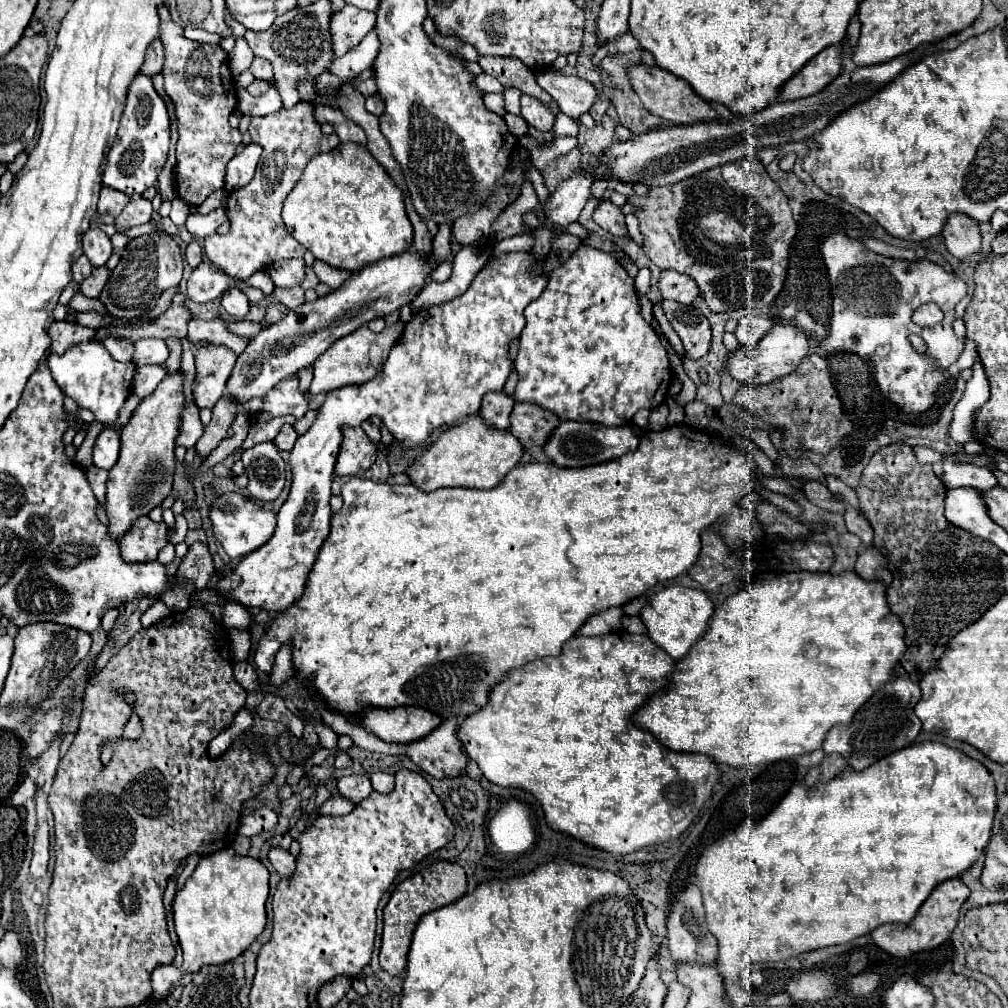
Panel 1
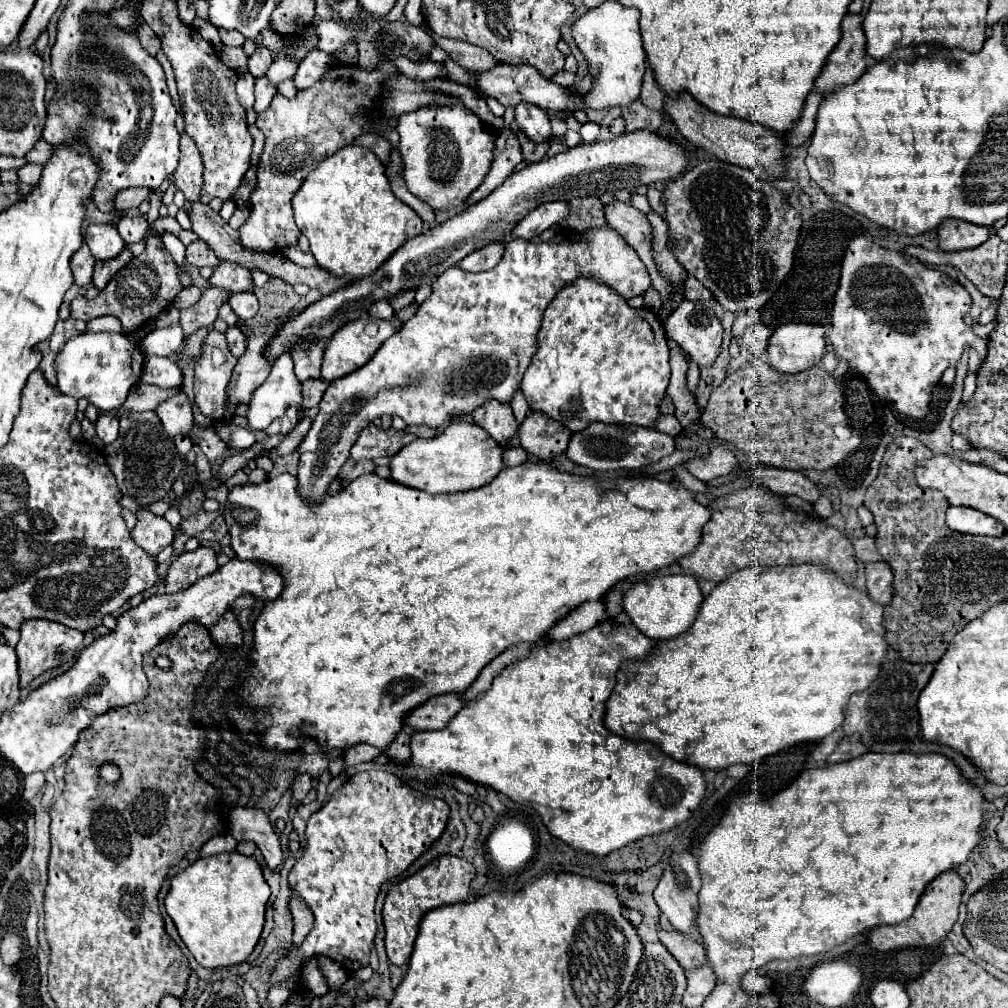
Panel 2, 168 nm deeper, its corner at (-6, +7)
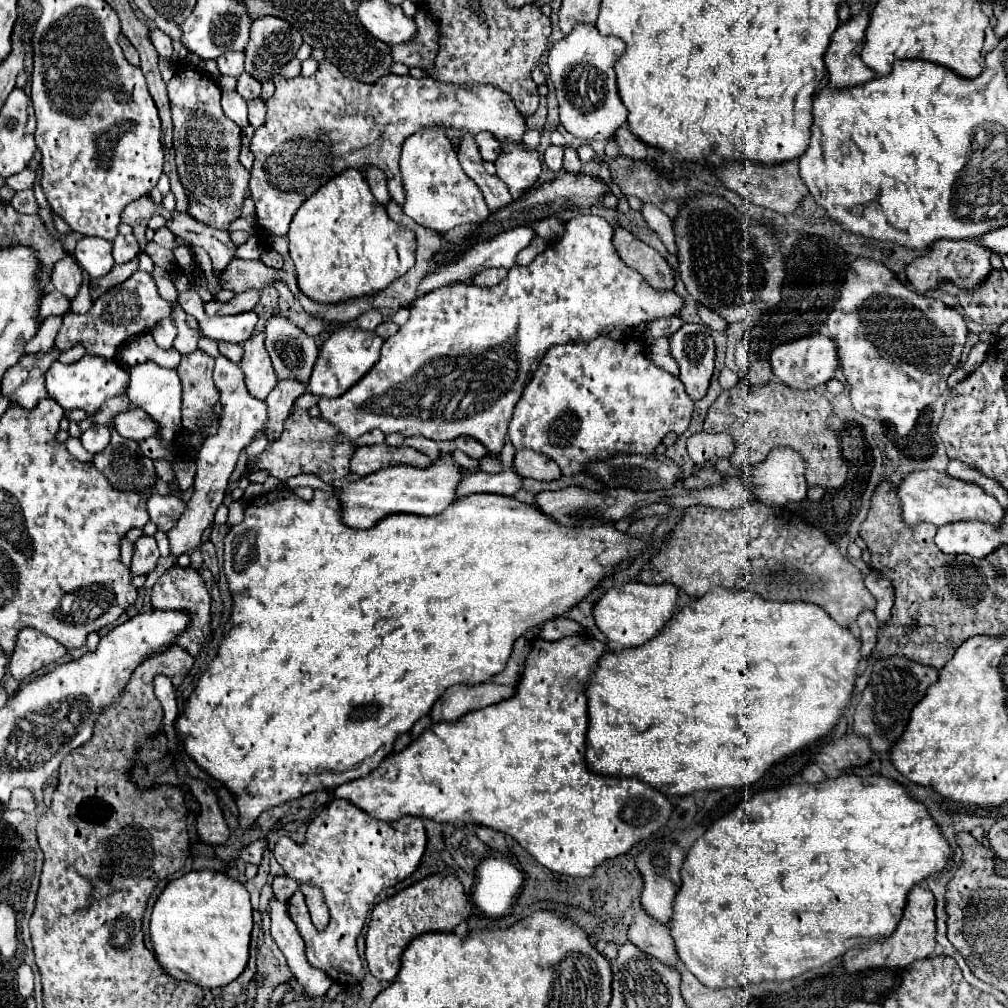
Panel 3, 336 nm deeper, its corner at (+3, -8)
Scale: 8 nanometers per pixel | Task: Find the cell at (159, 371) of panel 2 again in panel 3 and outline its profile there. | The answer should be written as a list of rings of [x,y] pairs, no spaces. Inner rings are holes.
[[[146,361],[140,365],[134,365],[130,371],[130,383],[126,389],[126,395],[130,399],[132,407],[140,407],[148,413],[148,417],[158,425],[158,437],[166,443],[170,443],[178,431],[182,431],[180,423],[180,397],[182,397],[182,385],[176,369],[160,367],[154,361]]]

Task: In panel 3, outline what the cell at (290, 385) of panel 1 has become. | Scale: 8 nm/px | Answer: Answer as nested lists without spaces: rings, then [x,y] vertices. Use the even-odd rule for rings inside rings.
[[[220,355],[216,359],[216,367],[214,367],[214,383],[220,391],[220,403],[222,403],[222,413],[218,415],[218,431],[214,435],[206,437],[202,447],[198,449],[198,455],[196,455],[198,471],[196,471],[196,479],[194,479],[194,495],[186,503],[186,511],[178,519],[176,527],[172,527],[168,533],[172,557],[190,553],[192,549],[196,549],[200,545],[202,531],[206,527],[210,527],[214,521],[214,513],[224,499],[230,475],[236,467],[236,461],[238,461],[242,449],[254,441],[258,431],[266,429],[266,419],[268,419],[266,403],[260,399],[254,399],[248,393],[248,389],[244,385],[243,372],[238,364],[232,363]]]

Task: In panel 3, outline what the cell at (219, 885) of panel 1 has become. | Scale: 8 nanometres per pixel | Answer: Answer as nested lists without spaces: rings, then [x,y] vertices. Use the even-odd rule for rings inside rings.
[[[192,871],[166,885],[152,909],[150,919],[150,941],[152,951],[160,967],[170,973],[176,981],[196,983],[200,987],[224,987],[232,983],[246,967],[248,945],[252,931],[252,907],[250,895],[242,883],[220,871]]]

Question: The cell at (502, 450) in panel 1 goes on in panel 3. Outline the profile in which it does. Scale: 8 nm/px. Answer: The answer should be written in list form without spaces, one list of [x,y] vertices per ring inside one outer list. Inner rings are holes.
[[[440,457],[428,469],[416,469],[406,465],[394,465],[360,477],[354,483],[346,483],[338,489],[342,507],[342,523],[352,529],[370,529],[386,515],[408,513],[408,515],[438,515],[438,511],[452,505],[456,499],[456,485],[464,477],[452,457]]]

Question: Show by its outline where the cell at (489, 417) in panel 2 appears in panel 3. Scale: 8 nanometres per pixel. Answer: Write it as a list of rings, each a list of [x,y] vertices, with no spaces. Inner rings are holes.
[[[460,437],[460,439],[456,441],[456,447],[458,447],[462,453],[466,453],[468,457],[472,457],[472,459],[482,459],[482,457],[488,455],[488,451],[486,451],[486,447],[482,447],[482,443],[478,443],[478,441],[474,441],[474,439],[468,439],[468,437]]]

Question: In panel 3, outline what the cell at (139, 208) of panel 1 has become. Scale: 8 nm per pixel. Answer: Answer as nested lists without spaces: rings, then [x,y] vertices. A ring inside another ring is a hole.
[[[118,235],[114,241],[114,261],[116,263],[128,263],[132,261],[138,253],[140,253],[140,247],[138,247],[138,241],[134,239],[134,235]]]

